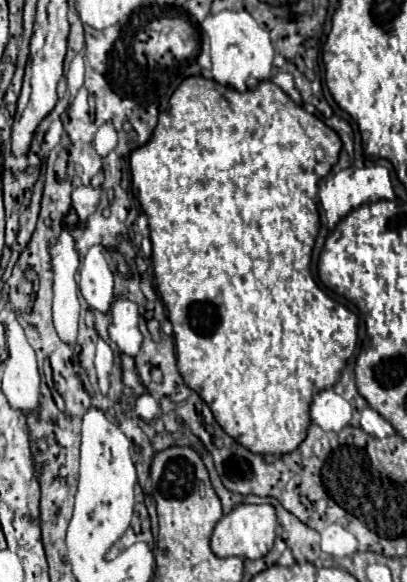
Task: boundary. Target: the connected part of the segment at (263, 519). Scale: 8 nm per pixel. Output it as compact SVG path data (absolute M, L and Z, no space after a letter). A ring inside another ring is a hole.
M242 503L236 505L230 513L222 515L218 525L214 527L212 533L212 551L218 557L242 557L242 559L260 559L264 557L276 539L276 511L270 503L264 505L250 505Z

